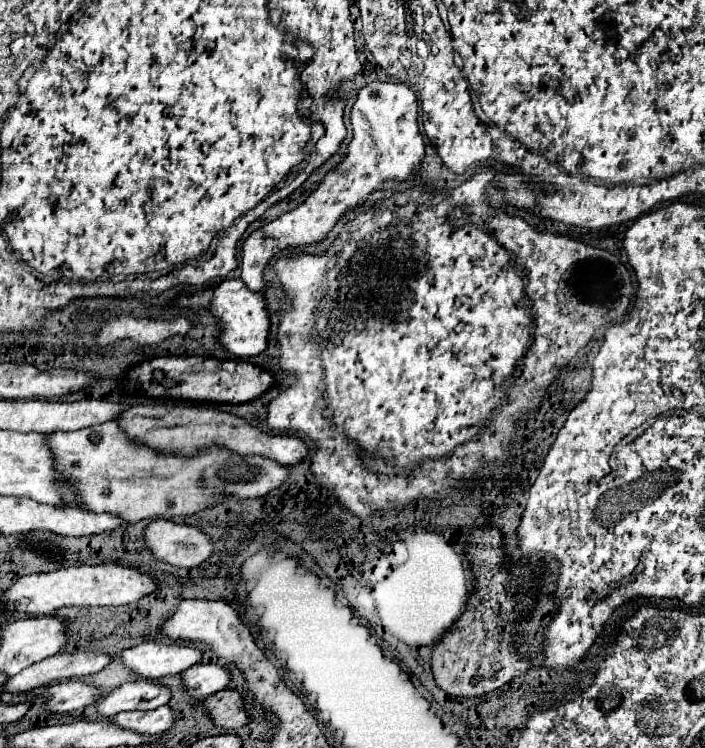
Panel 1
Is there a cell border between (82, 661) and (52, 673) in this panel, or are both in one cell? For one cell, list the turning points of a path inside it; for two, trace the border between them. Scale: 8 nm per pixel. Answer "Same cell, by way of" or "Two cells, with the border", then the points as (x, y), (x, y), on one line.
Same cell, by way of (67, 672)

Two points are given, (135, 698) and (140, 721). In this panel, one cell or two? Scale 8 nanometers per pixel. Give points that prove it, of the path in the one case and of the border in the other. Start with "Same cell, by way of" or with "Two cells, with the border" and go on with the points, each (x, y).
Two cells, with the border (110, 719), (115, 714), (120, 714), (121, 712), (149, 711), (154, 710), (155, 708), (159, 708), (159, 706), (168, 705)

